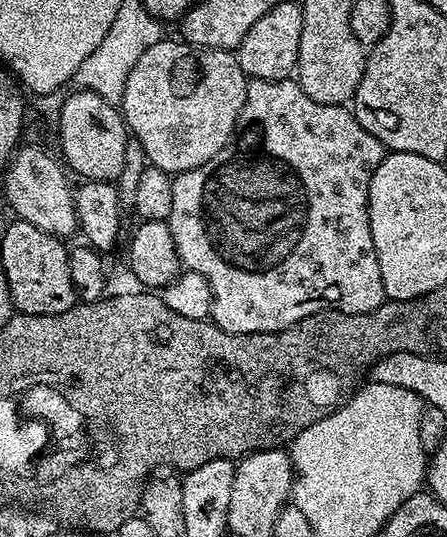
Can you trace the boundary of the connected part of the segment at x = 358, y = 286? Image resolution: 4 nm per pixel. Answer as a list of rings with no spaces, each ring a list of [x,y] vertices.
[[[292,78],[249,79],[247,97],[243,101],[243,109],[239,113],[237,124],[233,130],[232,137],[229,139],[229,143],[223,149],[219,149],[219,153],[215,153],[215,157],[211,157],[211,161],[207,161],[190,171],[182,171],[174,178],[173,192],[171,193],[171,213],[167,220],[171,229],[171,237],[175,237],[175,249],[181,258],[182,268],[198,271],[203,277],[207,277],[207,281],[211,285],[211,293],[213,294],[213,314],[211,319],[212,322],[219,325],[219,329],[223,329],[227,333],[271,333],[272,331],[281,331],[284,327],[295,325],[295,321],[303,321],[303,317],[311,317],[320,311],[338,311],[339,313],[358,315],[359,313],[371,313],[375,309],[379,309],[379,305],[386,303],[385,290],[383,289],[383,273],[379,273],[379,257],[375,253],[375,241],[371,237],[371,221],[369,220],[369,186],[371,185],[371,177],[375,173],[375,169],[379,169],[379,165],[384,161],[386,154],[386,147],[375,137],[371,137],[371,133],[367,133],[367,129],[363,129],[359,125],[359,121],[348,106],[339,103],[311,101],[311,97],[307,97],[307,93],[303,93],[301,86]]]

